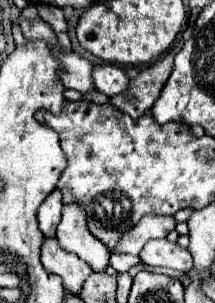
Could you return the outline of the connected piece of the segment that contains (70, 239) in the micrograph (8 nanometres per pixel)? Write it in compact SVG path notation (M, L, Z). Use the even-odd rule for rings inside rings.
M66 204L62 208L62 220L56 228L56 238L64 250L78 254L94 272L106 270L110 250L90 234L86 226L86 214L76 204Z

